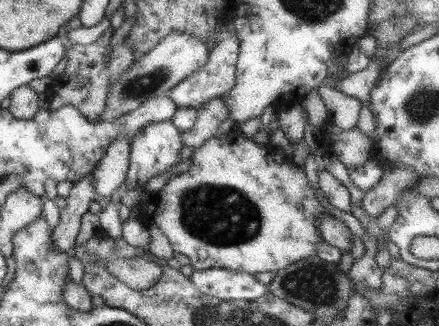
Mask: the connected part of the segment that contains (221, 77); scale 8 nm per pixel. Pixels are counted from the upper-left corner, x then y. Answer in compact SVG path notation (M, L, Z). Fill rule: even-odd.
M222 36L219 42L208 52L206 63L169 89L167 96L174 103L175 109L199 108L201 104L211 100L212 97L224 95L235 82L235 63L238 52L239 41L234 36Z

